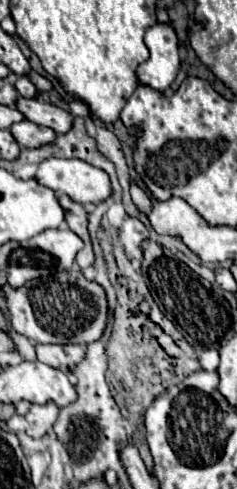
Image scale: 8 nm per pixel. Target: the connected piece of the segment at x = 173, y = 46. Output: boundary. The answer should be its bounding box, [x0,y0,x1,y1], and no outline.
[138,23,180,91]

